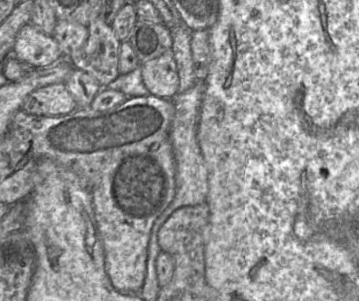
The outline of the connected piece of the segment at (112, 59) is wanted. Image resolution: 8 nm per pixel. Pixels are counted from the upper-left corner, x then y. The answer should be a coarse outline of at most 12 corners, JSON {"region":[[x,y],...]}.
{"region":[[100,17],[67,59],[102,88],[120,75],[121,41]]}

